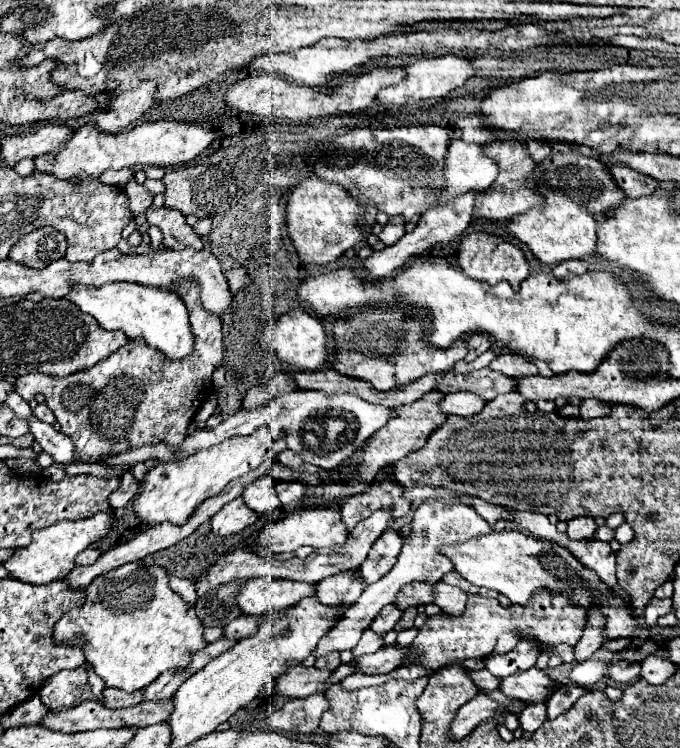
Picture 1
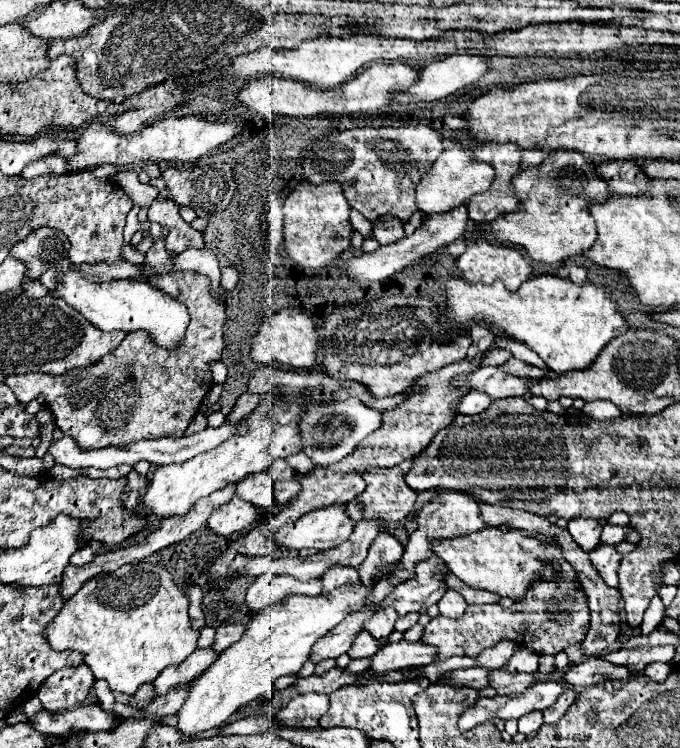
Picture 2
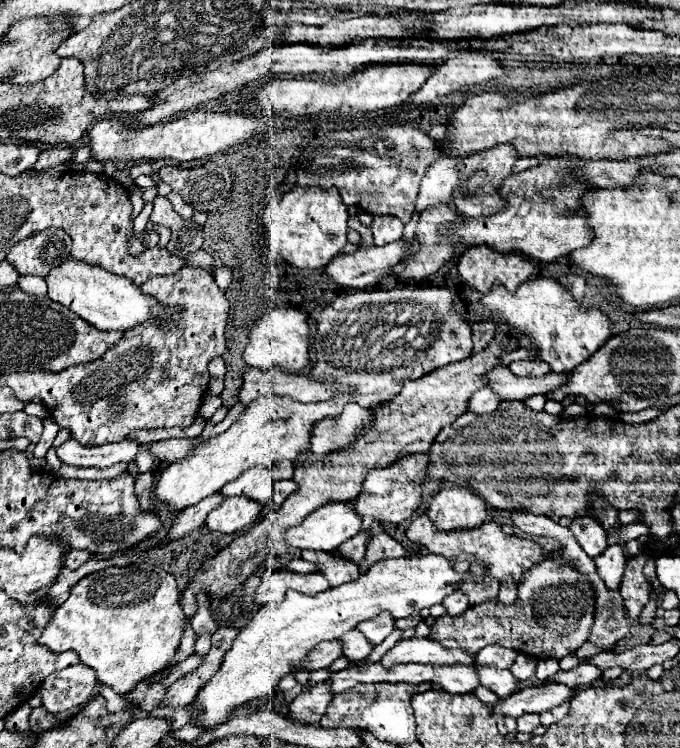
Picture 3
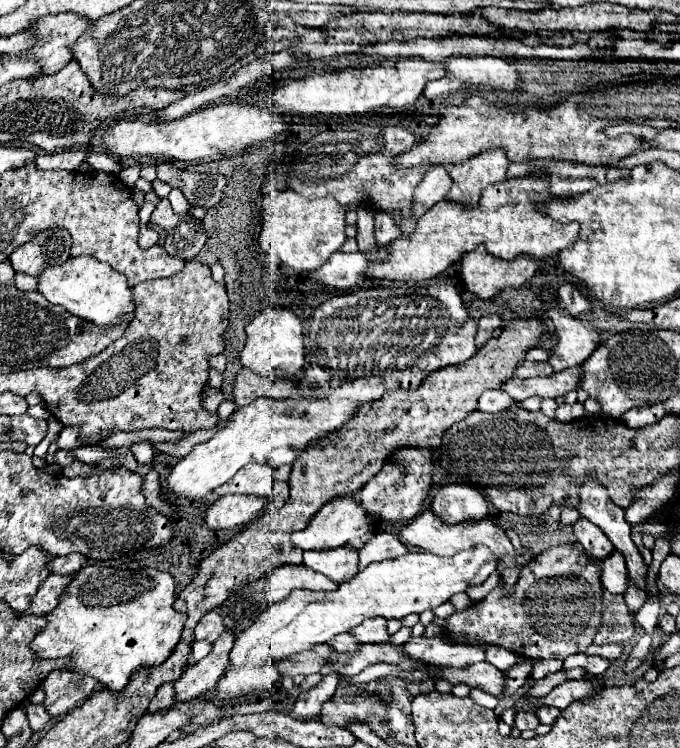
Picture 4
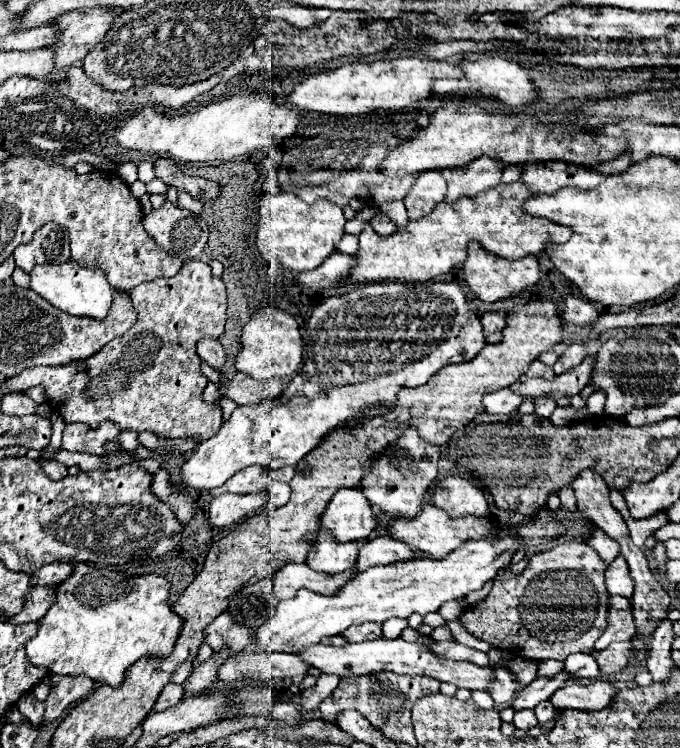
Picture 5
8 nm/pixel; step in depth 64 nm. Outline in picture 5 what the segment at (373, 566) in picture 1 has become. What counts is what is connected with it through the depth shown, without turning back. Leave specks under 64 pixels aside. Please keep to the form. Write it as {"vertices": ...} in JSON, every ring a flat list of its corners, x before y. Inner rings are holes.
{"vertices":[[378,536,362,546,358,556,358,566,360,570,366,570,376,564,398,564,414,558,416,554,408,548,408,544,402,544,390,536]]}

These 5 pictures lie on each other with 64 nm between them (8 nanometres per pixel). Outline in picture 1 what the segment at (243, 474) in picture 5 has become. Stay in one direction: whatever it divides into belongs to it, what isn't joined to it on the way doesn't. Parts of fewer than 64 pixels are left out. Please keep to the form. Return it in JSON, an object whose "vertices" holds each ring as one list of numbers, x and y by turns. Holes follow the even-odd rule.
{"vertices":[[264,474,258,480,254,480,252,484,244,486,242,498,258,514,266,514,270,510,276,510,280,504,278,494,276,494,276,482,270,474]]}

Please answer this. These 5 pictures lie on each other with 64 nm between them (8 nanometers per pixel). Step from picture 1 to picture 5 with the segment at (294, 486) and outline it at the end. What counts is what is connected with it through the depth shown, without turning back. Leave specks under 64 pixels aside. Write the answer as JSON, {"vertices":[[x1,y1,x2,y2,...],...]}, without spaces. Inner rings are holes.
{"vertices":[[272,482,268,486,268,490,270,490,270,500,268,500,266,506,270,510,272,508,280,508,280,506,284,506,290,500,290,486,284,484,284,482]]}

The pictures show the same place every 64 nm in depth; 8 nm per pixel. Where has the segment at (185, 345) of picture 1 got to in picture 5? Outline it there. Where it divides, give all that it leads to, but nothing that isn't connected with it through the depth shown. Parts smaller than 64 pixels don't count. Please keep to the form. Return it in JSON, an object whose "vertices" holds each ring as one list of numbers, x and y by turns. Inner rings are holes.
{"vertices":[[68,260,60,266,36,264,36,268,32,268,32,272,30,272,30,288,38,296,48,300,54,308,60,308,62,312,68,312,72,316,88,316,88,318,96,318,96,320,106,318,110,304,114,300,114,294,118,292,118,288,114,288,106,280,106,276,100,268,82,268,80,264,76,264,72,260]]}

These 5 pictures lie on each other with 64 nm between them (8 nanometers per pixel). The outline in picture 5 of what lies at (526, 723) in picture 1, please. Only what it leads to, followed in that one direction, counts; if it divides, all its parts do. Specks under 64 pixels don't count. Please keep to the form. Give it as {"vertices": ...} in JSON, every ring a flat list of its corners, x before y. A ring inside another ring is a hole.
{"vertices":[[518,710,514,714,514,726,520,728,520,730,528,730,528,728,532,728,536,724,538,724,538,720,536,720,534,710]]}

